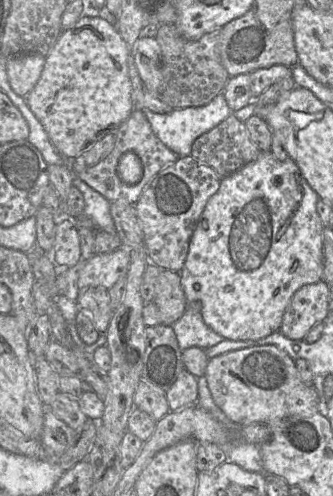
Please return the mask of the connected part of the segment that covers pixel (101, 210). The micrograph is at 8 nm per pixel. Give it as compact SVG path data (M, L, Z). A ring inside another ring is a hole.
M79 177L74 178L73 185L78 188L84 196L84 214L95 223L98 229L111 234L117 233L110 213L111 202Z

